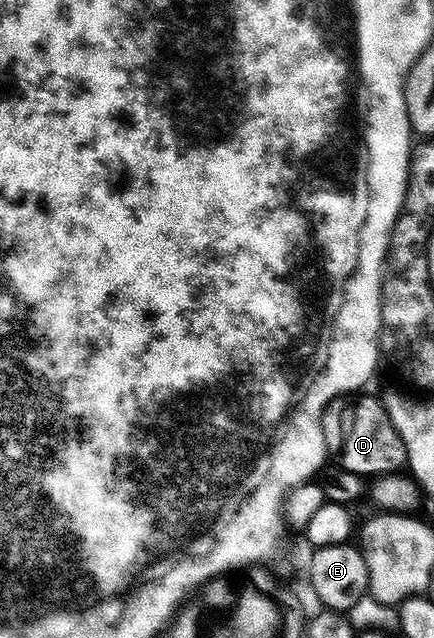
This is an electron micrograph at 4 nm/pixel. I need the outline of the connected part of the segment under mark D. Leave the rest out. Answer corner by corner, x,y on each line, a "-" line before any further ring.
355,392
334,398
322,413
322,427
327,455
348,472
381,476
401,471
406,466
404,440
400,440
388,412
377,397
369,398
366,392

